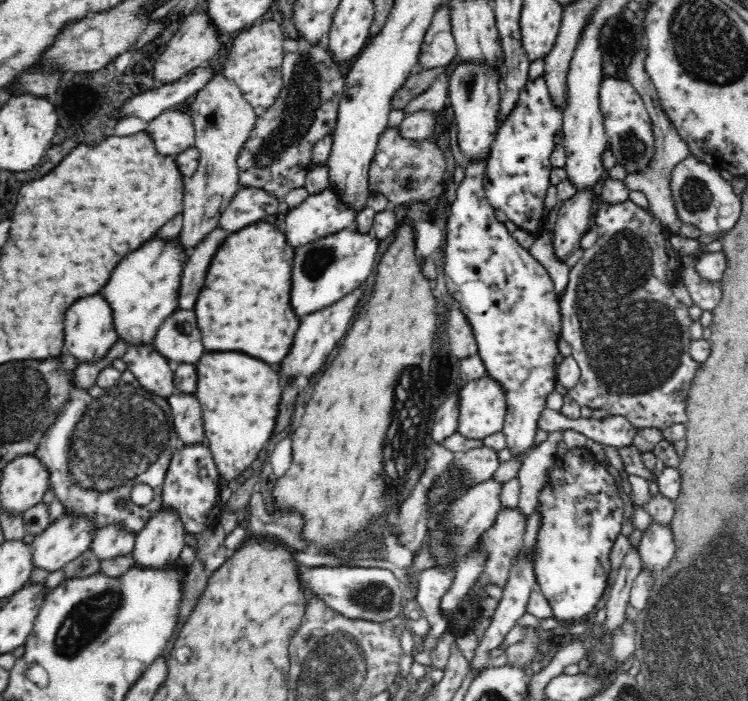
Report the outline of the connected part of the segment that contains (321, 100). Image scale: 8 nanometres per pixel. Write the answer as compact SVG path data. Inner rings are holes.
M303 39L298 44L298 52L284 56L281 66L284 74L282 92L275 104L257 118L249 140L236 158L238 188L268 191L280 203L291 190L305 185L314 144L322 136L334 132L345 88L344 74L340 72L340 66L336 65L326 43L312 46Z

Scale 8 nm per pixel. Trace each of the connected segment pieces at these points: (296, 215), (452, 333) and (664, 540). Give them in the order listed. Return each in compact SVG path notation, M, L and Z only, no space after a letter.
M329 186L324 192L308 195L308 198L297 207L288 208L286 213L286 242L296 250L298 247L309 245L312 241L329 237L341 230L354 225L357 213L348 209L346 203L336 195L336 191Z
M454 305L449 311L450 317L446 330L448 332L452 354L460 360L476 355L477 344L466 315L464 315L457 305Z
M656 522L642 533L637 548L643 570L656 576L664 571L675 556L675 544L670 526L664 527Z

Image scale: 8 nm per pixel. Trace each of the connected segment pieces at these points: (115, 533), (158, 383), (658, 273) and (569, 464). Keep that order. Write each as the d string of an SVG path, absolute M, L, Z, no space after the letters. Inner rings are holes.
M101 525L93 534L90 550L100 559L126 558L135 547L135 537L121 530L121 526Z
M154 344L129 346L124 354L120 354L120 358L125 362L127 370L134 374L136 383L144 389L165 400L175 393L173 366L155 349Z
M630 199L615 205L601 203L598 216L596 216L596 227L597 239L591 248L584 250L582 258L569 270L569 282L564 295L559 301L562 313L561 338L564 338L571 346L571 355L578 362L580 368L578 384L566 394L580 406L588 406L591 409L604 409L610 415L625 416L632 423L632 426L637 429L656 428L664 431L673 424L684 424L685 426L687 423L687 398L699 364L693 361L689 355L691 343L689 328L693 322L689 315L689 308L682 304L672 291L679 275L679 266L676 263L678 254L670 242L672 233L662 226L655 216L648 214L646 210L637 206Z
M585 446L568 447L568 452L555 458L536 504L540 526L536 534L533 570L537 581L536 587L550 603L554 618L558 622L569 624L588 619L593 615L600 598L604 596L611 572L610 550L624 523L623 506L614 478L606 467L597 463Z

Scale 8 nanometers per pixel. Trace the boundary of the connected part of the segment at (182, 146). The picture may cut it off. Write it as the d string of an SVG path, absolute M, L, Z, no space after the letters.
M172 110L148 123L158 153L176 156L195 146L195 126L190 114Z

